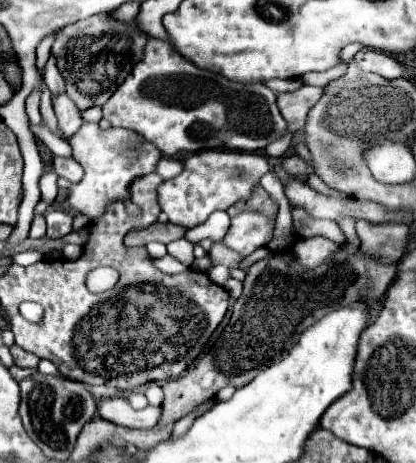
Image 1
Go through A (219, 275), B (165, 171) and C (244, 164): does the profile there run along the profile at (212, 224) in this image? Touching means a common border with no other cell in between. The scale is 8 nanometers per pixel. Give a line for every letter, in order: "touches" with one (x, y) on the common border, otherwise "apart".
A: apart
B: apart
C: touches (206, 219)

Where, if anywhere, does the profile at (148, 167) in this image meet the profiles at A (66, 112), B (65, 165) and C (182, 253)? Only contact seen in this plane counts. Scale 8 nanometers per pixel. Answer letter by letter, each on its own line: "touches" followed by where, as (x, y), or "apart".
A: touches (76, 131)
B: touches (82, 170)
C: apart

